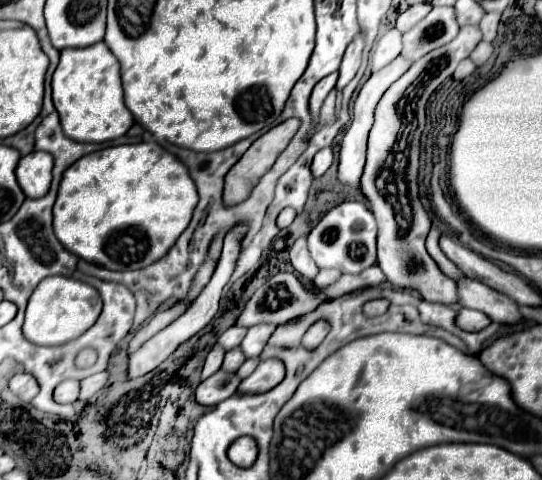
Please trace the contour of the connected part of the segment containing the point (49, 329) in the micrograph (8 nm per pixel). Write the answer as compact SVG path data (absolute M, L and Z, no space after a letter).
M48 276L36 286L36 292L30 296L22 332L30 342L38 346L60 346L84 334L98 320L100 310L100 294L90 284L66 276Z

